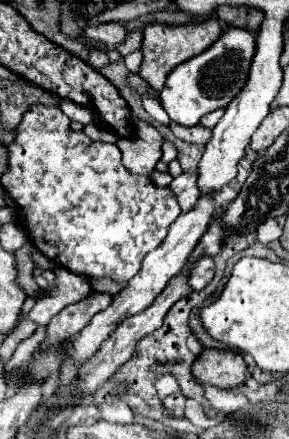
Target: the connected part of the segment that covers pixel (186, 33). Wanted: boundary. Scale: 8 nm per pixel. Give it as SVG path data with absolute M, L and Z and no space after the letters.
M210 16L202 22L194 22L194 24L182 24L182 26L166 26L166 24L158 24L152 22L144 28L144 36L142 36L142 54L144 54L144 62L140 68L140 76L154 88L154 90L162 90L164 88L164 80L168 76L168 72L202 54L214 40L218 40L218 36L222 34L222 26L220 22L216 22L216 16Z

